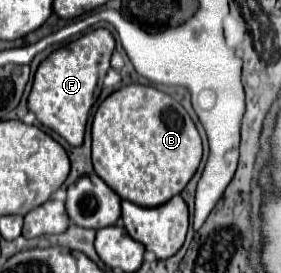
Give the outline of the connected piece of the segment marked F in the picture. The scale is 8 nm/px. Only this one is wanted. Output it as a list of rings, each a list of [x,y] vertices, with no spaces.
[[[90,30],[84,36],[54,50],[34,74],[28,108],[36,114],[42,126],[60,134],[70,146],[80,146],[84,140],[86,120],[92,104],[100,94],[106,70],[110,68],[110,56],[114,52],[114,46],[114,36],[108,30]]]

